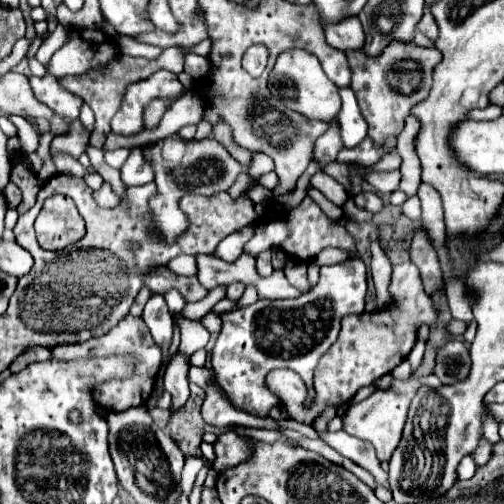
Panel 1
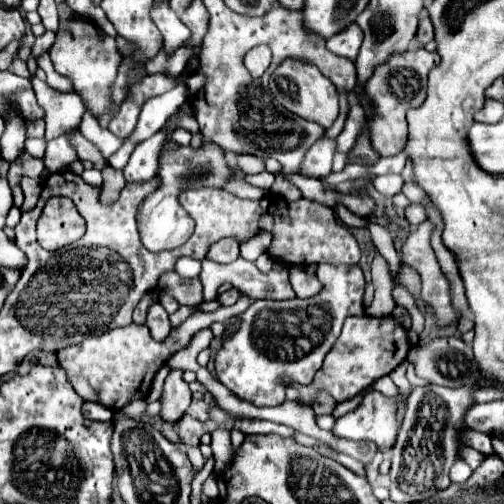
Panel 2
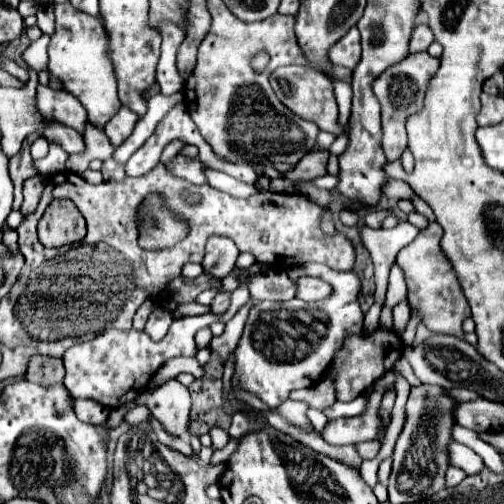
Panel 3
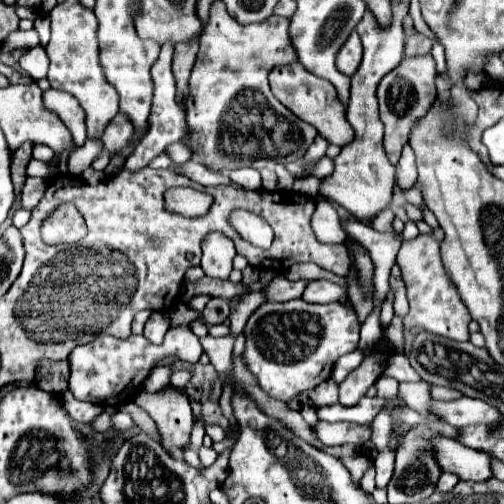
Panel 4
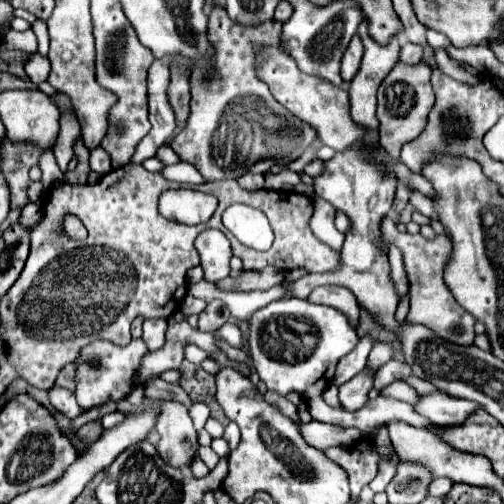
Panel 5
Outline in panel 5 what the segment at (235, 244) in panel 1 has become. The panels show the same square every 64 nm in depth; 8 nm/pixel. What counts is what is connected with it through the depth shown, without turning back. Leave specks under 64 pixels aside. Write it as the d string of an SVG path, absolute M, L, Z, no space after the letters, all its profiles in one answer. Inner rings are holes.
M204 230L196 238L196 250L200 252L202 258L204 280L216 282L230 274L232 246L220 230Z

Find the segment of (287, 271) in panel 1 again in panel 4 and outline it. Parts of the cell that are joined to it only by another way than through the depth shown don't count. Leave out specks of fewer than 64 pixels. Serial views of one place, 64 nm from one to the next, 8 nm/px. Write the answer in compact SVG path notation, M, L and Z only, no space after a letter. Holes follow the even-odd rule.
M312 280L306 284L304 294L302 294L304 302L320 302L320 304L328 304L328 302L348 302L346 290L342 290L340 286L328 282L328 280Z

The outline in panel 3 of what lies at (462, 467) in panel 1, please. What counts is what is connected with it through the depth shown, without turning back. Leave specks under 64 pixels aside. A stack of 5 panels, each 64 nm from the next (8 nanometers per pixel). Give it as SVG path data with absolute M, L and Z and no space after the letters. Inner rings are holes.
M450 466L448 472L446 472L446 484L448 484L448 488L458 486L464 478L466 478L466 472L460 470L460 468L456 468L456 466Z

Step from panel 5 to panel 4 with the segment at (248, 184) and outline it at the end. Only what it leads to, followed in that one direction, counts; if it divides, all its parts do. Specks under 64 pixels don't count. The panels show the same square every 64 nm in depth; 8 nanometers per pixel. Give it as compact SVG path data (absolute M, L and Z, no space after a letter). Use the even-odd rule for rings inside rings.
M248 167L237 169L237 174L232 175L231 180L247 190L258 190L262 187L260 173Z

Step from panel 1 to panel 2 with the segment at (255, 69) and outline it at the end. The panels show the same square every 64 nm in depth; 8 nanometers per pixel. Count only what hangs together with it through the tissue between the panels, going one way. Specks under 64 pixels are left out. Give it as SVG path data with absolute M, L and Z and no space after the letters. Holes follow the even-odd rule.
M256 46L256 48L252 48L252 52L246 54L244 64L246 64L248 72L254 78L260 78L266 72L266 68L270 66L270 48L268 46Z

